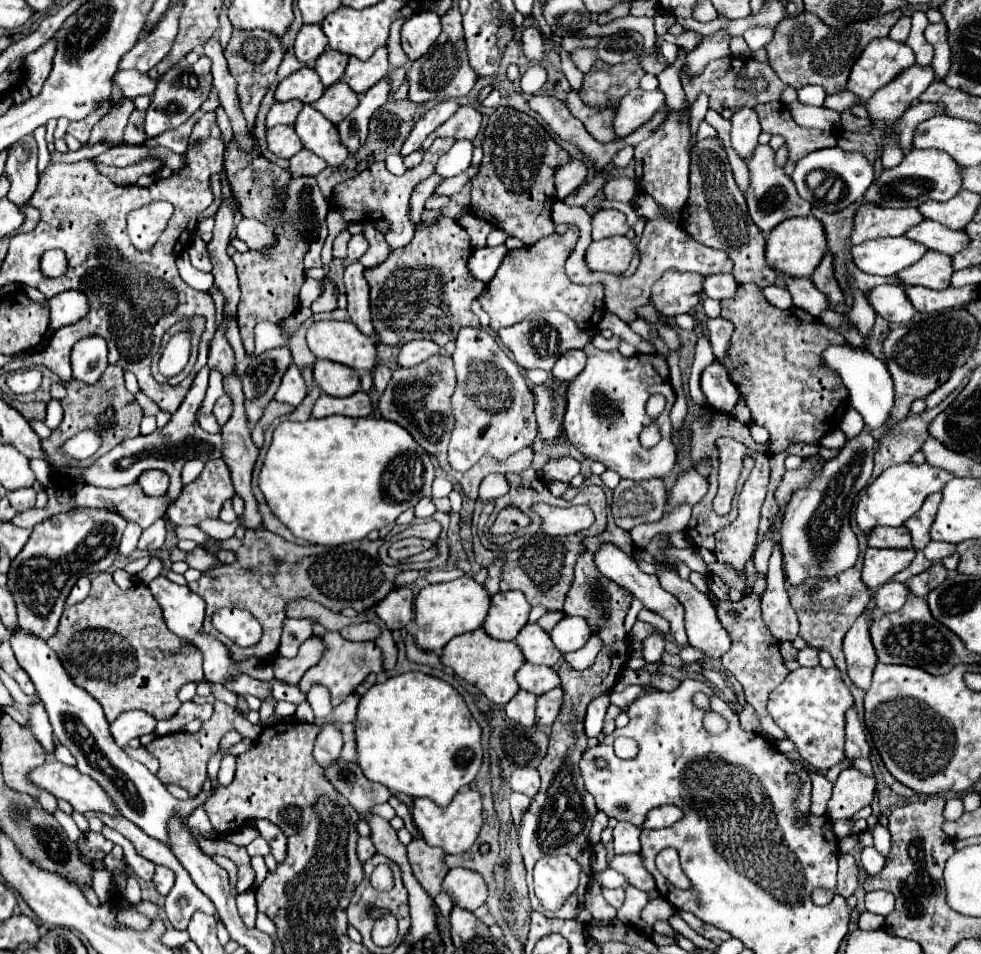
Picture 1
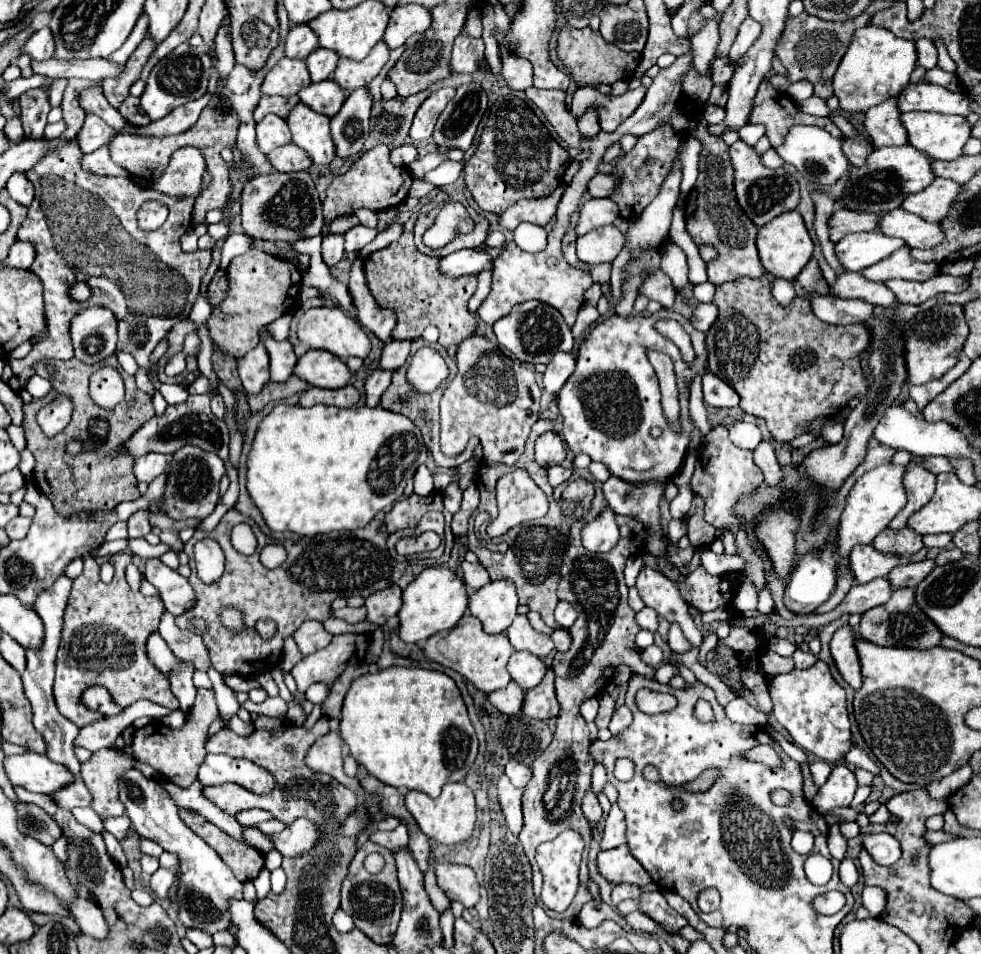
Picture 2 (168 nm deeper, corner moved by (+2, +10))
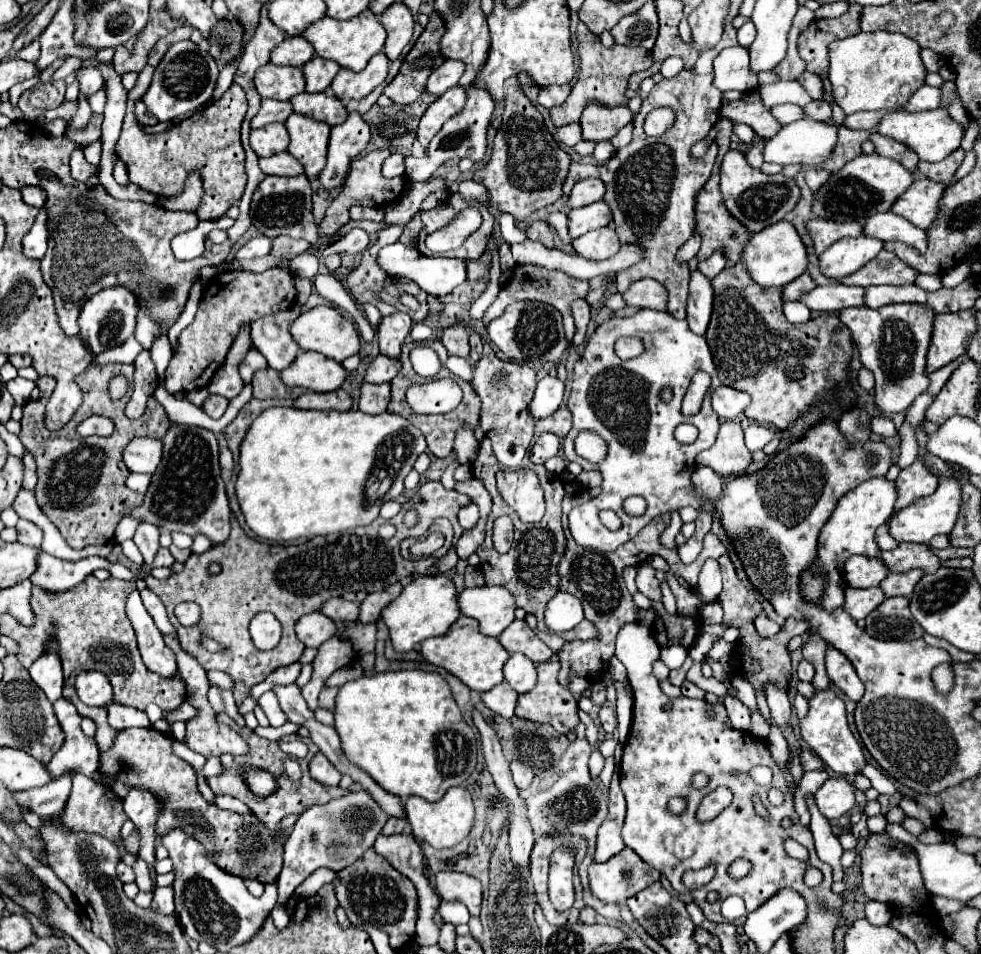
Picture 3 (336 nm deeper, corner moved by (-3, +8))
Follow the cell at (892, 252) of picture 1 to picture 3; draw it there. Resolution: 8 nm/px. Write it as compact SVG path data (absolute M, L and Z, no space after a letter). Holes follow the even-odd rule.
M869 236L843 238L819 256L819 270L827 278L841 280L859 270L867 260L873 260L879 250L883 250L881 240L871 240Z

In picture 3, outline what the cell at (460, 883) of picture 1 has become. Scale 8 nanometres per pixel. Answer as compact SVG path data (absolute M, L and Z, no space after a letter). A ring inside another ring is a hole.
M459 872L435 874L435 890L445 902L463 902L471 916L479 916L481 906L481 882L473 876Z

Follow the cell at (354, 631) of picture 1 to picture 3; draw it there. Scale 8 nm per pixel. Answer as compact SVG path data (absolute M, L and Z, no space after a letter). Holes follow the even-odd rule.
M343 598L327 600L321 610L331 620L357 620L359 618L359 602L347 602Z

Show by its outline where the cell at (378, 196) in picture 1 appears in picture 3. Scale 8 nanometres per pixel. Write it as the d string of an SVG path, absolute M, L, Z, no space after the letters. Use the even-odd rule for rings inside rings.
M373 150L373 152L369 152L369 154L361 156L361 158L355 158L355 160L351 162L351 170L349 170L349 176L347 176L347 180L345 180L345 184L343 184L343 190L341 190L341 194L331 202L331 206L327 208L327 216L325 216L323 222L321 222L321 232L323 232L323 234L327 234L327 236L337 234L337 230L339 230L345 222L349 222L349 208L351 208L351 206L359 204L359 206L373 206L373 208L377 208L377 206L395 202L395 200L403 194L403 190L405 190L405 178L403 178L403 176L401 176L401 178L391 178L391 180L387 180L387 178L383 178L383 174L381 174L381 164L383 164L383 160L385 160L389 154L391 154L391 152L387 152L387 150Z

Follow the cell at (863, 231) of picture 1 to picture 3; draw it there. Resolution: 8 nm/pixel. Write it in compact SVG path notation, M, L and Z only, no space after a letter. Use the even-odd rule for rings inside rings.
M815 218L807 222L807 232L811 234L813 240L813 252L819 256L825 252L831 244L835 244L841 238L855 238L863 234L863 226L859 222L833 222L833 220L823 220Z

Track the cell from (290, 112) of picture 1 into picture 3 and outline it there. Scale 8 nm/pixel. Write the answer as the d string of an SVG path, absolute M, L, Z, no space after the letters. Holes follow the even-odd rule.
M261 100L261 108L251 120L251 128L261 128L271 122L285 122L291 114L291 104L289 102L279 102L279 100Z

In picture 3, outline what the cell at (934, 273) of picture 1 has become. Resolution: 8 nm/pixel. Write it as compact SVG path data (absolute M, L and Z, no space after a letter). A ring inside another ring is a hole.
M881 250L873 260L869 260L865 266L861 266L857 272L843 278L843 284L853 286L873 286L873 284L913 284L919 272L915 272L911 266L903 264L893 252Z

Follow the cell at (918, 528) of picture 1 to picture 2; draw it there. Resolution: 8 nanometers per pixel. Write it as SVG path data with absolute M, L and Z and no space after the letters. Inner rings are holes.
M908 466L904 476L904 486L908 492L908 504L896 514L894 522L890 522L890 528L904 528L908 524L908 518L918 512L922 506L926 506L934 494L936 488L936 476L926 472L920 466Z

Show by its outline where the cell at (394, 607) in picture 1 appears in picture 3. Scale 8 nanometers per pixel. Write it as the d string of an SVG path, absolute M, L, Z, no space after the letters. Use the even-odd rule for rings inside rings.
M397 582L397 584L391 584L387 588L383 588L381 592L367 594L367 598L359 606L359 610L361 610L359 612L359 620L363 620L363 622L377 622L379 616L381 616L381 608L385 608L391 600L395 600L399 596L401 588L403 586Z

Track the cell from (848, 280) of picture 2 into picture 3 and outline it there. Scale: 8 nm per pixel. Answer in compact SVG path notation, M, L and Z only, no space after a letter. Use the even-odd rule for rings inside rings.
M841 282L829 286L817 286L807 292L801 302L813 312L839 312L843 308L861 306L865 290L859 286L845 286Z

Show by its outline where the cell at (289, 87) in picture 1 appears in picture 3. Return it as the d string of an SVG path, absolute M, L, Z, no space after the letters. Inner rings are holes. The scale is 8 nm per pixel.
M265 64L255 72L255 88L261 98L273 100L289 100L291 96L305 90L305 80L301 68L279 68L273 64Z

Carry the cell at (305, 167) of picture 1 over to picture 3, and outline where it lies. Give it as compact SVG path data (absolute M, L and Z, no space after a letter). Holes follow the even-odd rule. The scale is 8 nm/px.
M279 152L269 158L259 158L259 168L265 174L279 174L279 176L303 174L303 166L289 152Z

